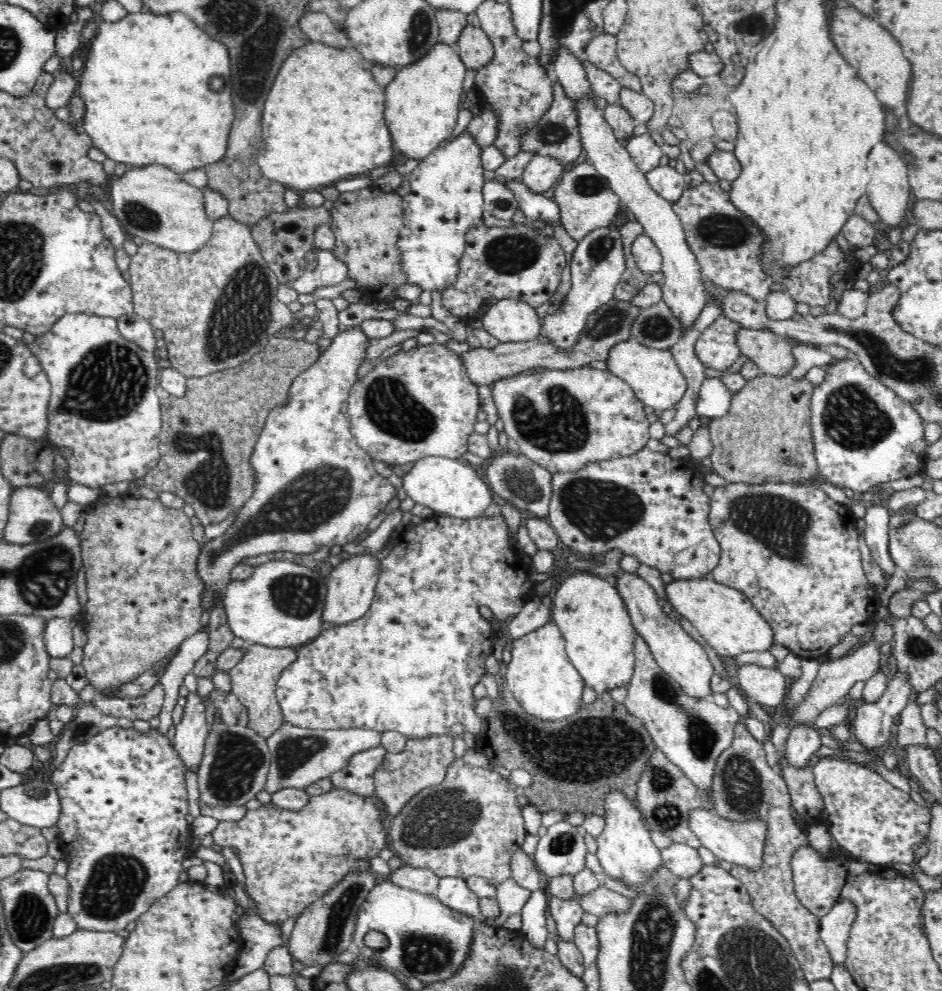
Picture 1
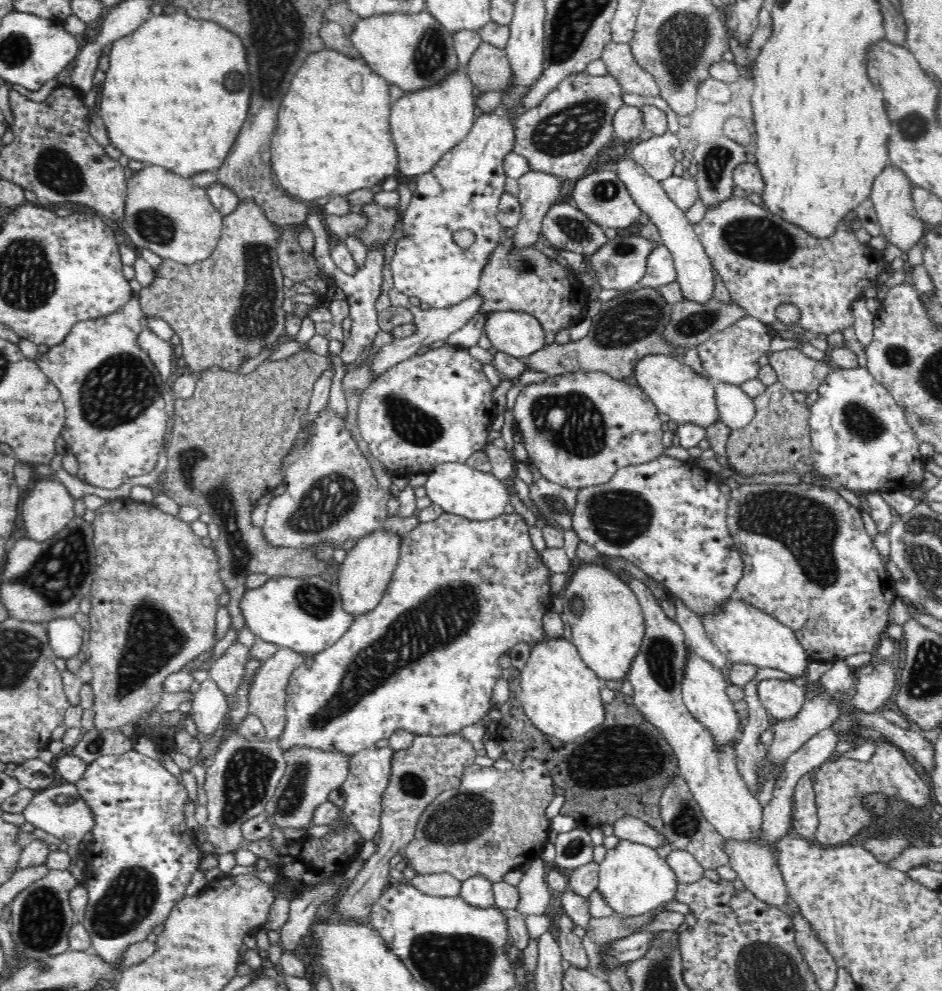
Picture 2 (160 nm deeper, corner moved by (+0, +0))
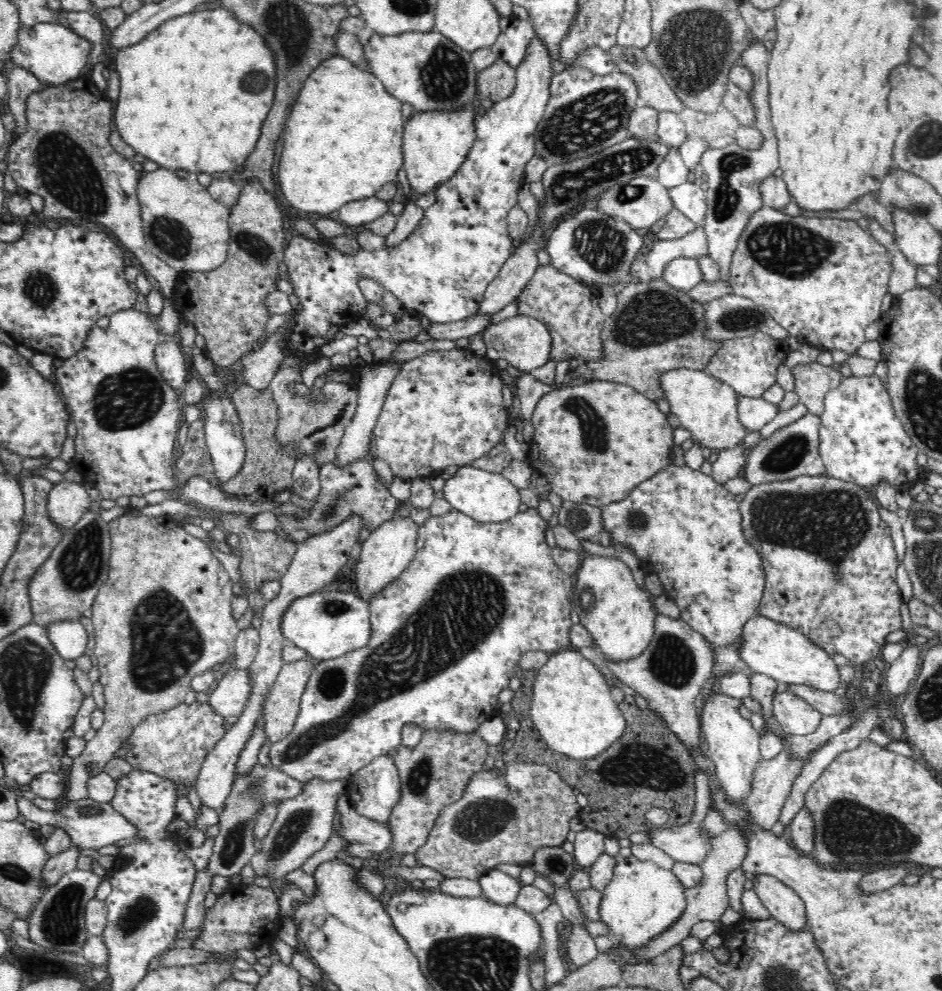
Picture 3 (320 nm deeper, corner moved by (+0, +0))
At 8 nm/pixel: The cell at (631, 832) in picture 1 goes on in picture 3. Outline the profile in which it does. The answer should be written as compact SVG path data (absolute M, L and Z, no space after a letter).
M618 855L612 878L602 891L599 920L606 924L610 938L616 938L627 948L646 946L656 934L668 930L682 916L686 906L684 890L685 886L672 870L634 855L628 858Z

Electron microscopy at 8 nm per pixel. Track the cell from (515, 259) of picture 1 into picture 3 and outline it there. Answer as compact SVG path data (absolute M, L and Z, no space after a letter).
M539 265L514 299L517 314L543 322L552 336L550 359L589 361L601 355L599 331L607 318L598 305L599 291L554 266Z

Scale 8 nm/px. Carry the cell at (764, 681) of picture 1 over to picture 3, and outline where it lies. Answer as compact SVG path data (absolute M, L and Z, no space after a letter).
M790 690L774 694L773 715L788 735L816 732L823 714Z

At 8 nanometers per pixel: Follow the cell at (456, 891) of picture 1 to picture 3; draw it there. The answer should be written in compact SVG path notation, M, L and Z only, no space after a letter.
M524 865L521 875L517 879L498 869L492 869L479 878L483 892L481 896L484 897L484 900L496 904L512 905L518 892L522 890L522 886L534 884L534 878L537 875L538 873L531 865Z

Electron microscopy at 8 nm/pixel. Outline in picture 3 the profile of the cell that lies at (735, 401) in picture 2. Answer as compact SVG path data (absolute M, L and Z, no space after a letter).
M738 396L738 417L740 423L746 427L746 432L759 431L762 426L772 422L777 413L776 404L764 398Z

